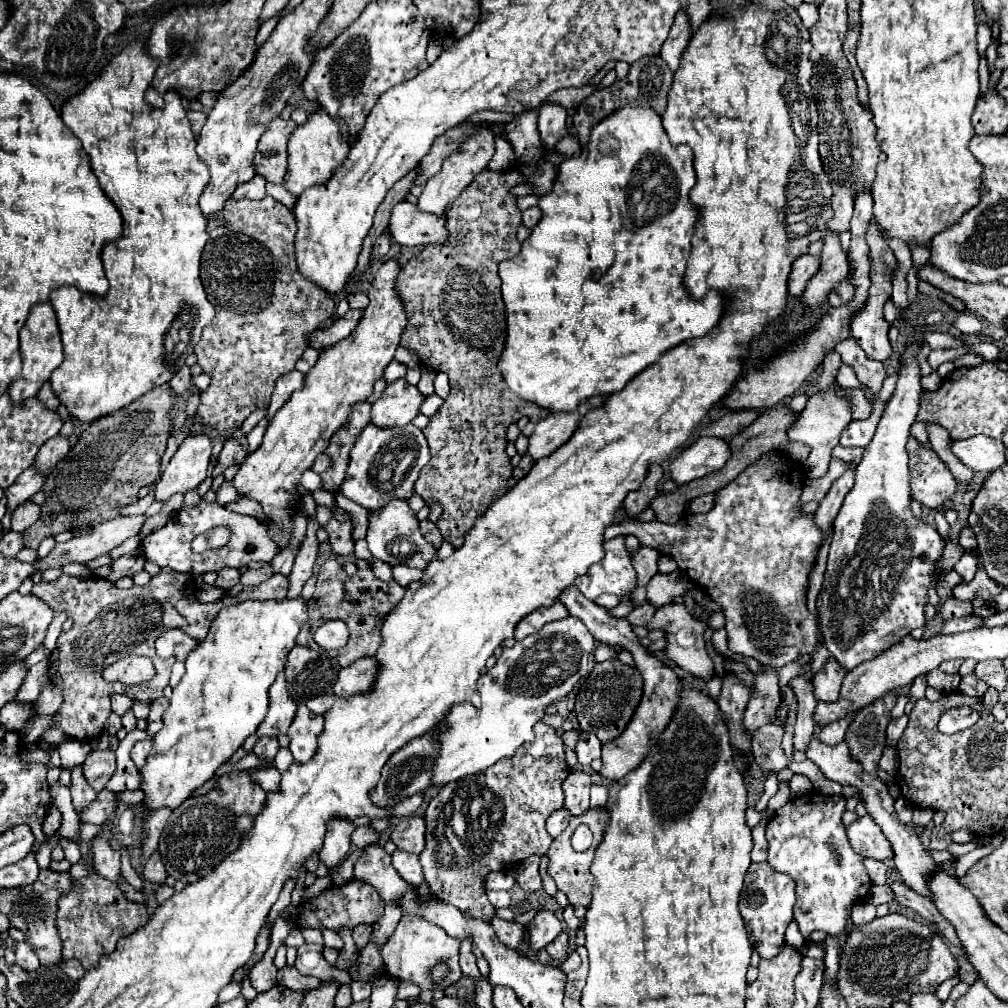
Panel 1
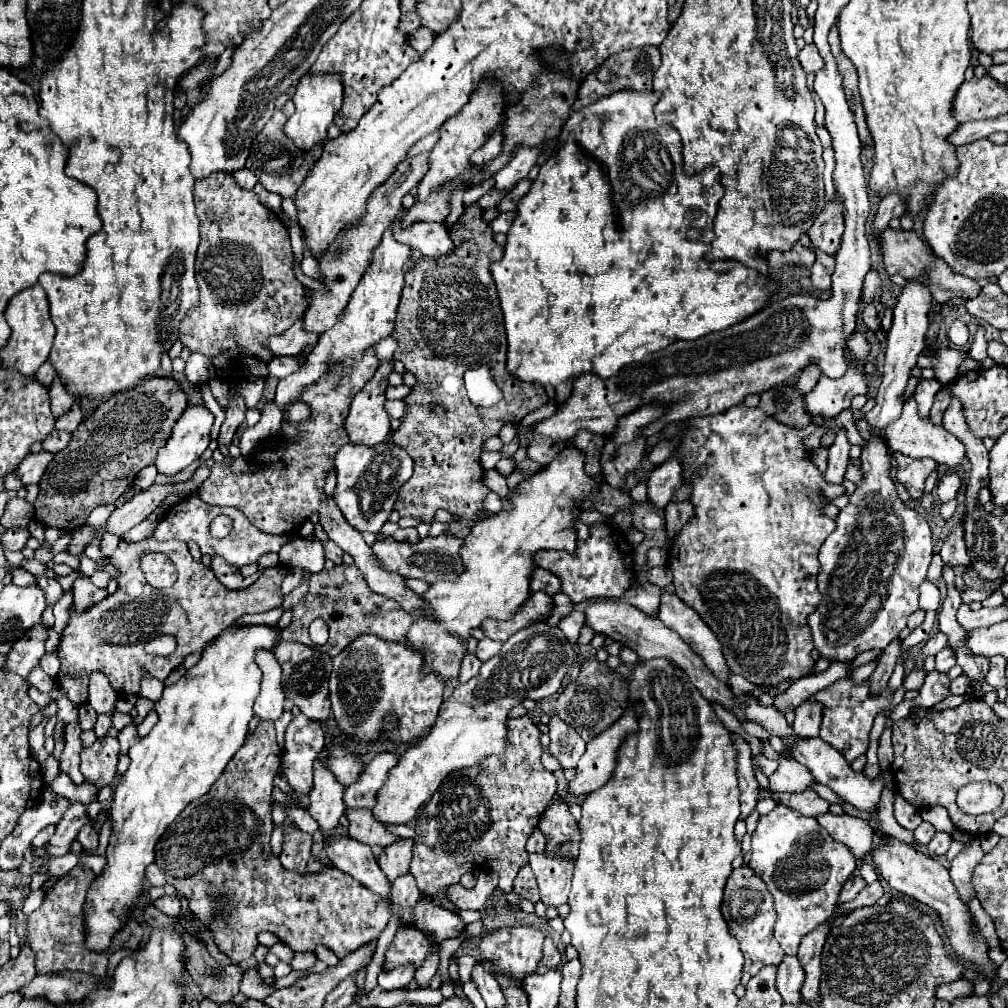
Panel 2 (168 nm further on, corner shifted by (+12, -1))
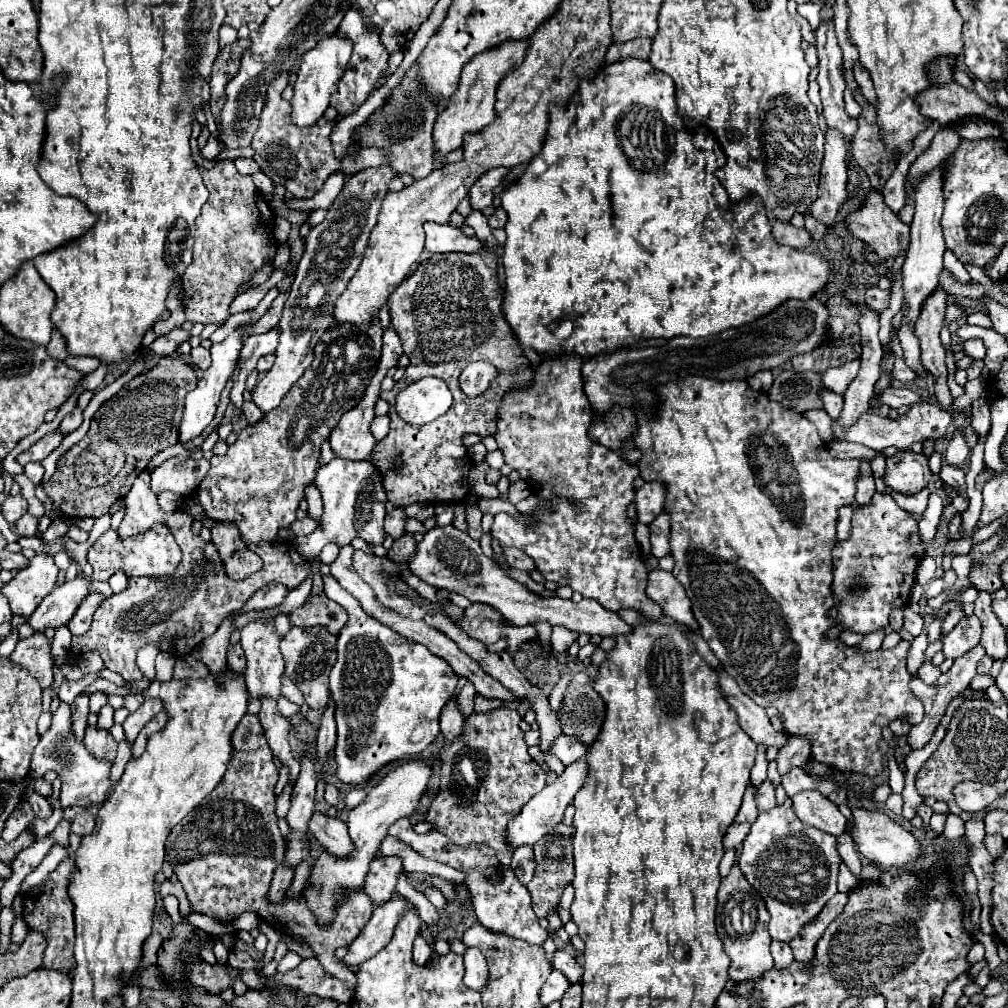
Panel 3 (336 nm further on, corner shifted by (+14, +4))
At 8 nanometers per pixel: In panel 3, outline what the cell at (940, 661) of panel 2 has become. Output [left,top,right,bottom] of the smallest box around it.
[944,616,982,658]

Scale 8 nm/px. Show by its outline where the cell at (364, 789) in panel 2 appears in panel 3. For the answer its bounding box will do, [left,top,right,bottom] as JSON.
[344,788,366,810]

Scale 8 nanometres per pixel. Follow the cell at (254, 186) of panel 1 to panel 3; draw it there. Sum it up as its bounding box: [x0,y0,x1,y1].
[234,158,260,174]

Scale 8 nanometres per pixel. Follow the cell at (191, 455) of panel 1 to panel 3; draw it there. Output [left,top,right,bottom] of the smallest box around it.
[180,322,250,444]

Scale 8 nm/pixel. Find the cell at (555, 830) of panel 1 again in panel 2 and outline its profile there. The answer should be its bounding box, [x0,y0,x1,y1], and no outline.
[526,827,548,853]

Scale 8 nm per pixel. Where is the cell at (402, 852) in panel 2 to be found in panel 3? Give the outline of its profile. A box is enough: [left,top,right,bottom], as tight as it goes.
[364,856,402,906]

